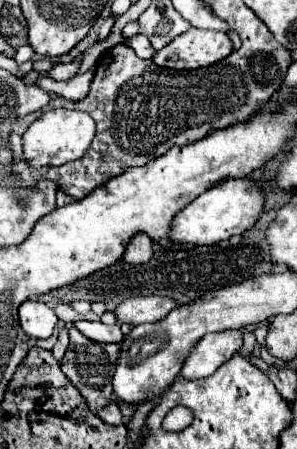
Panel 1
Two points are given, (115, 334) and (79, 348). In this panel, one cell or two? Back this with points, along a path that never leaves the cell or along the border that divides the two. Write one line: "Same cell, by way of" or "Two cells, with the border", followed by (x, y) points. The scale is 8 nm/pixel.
Two cells, with the border (74, 327), (82, 335), (85, 335), (86, 337), (88, 337), (88, 339), (91, 339), (92, 341), (96, 341), (96, 343), (120, 344)

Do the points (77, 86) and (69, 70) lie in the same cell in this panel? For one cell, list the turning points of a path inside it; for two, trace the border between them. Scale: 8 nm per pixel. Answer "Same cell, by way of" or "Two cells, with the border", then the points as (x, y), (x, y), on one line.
Two cells, with the border (47, 75), (48, 77), (55, 79), (56, 81), (67, 81), (78, 74)

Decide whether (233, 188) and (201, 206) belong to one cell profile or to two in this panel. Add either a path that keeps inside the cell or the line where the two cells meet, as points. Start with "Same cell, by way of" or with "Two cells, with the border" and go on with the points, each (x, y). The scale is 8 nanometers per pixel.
Same cell, by way of (215, 197)

